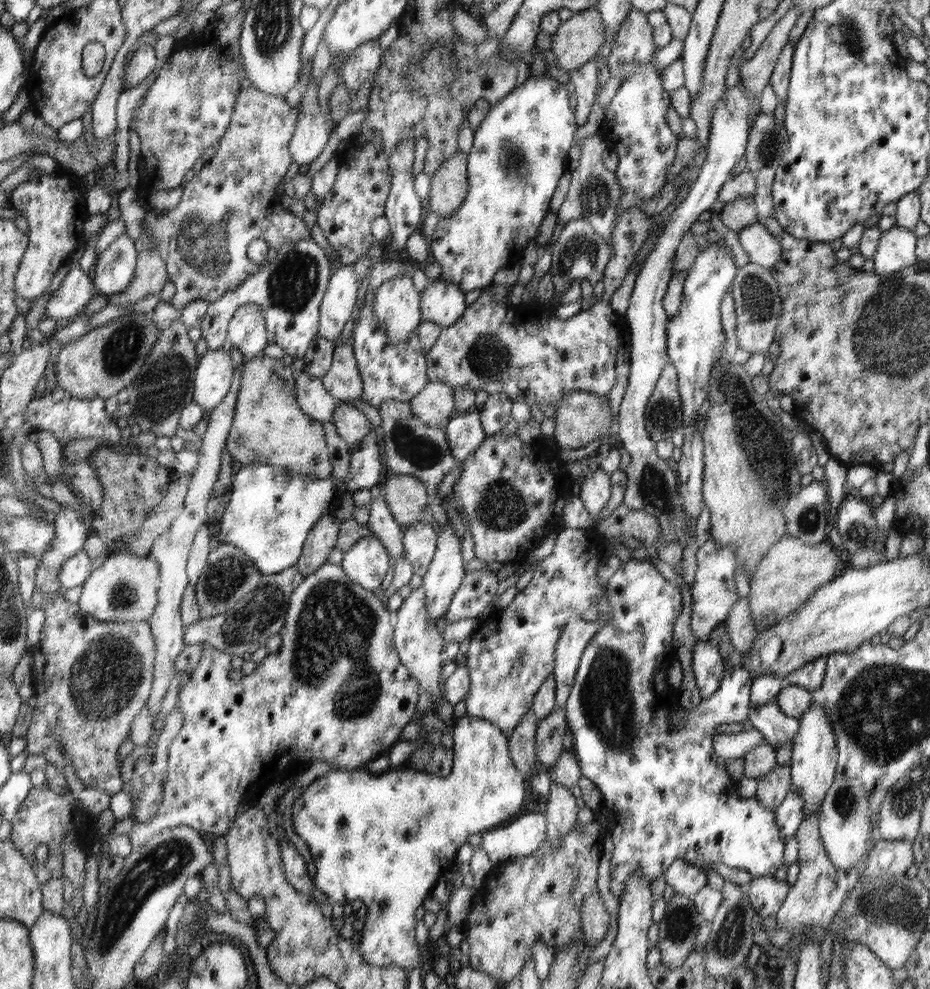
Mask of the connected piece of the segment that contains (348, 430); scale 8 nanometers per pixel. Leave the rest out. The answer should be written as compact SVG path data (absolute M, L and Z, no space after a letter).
M341 403L335 410L332 421L337 434L349 445L355 446L375 430L366 416L350 403Z

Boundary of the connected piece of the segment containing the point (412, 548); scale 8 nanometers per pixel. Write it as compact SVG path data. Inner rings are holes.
M416 522L407 527L402 544L404 557L412 563L414 572L424 577L436 550L437 534L434 528L430 524Z

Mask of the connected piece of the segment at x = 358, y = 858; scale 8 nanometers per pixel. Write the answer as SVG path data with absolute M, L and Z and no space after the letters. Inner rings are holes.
M464 714L455 720L449 735L452 735L453 738L453 747L451 748L453 752L453 767L446 778L438 780L438 775L431 772L410 772L410 774L406 774L406 772L391 772L391 770L386 770L379 774L371 773L370 771L358 771L357 769L352 769L351 771L328 771L326 775L318 777L315 781L311 782L292 805L292 826L296 834L306 842L310 849L310 854L314 859L316 872L313 880L316 888L328 896L328 901L332 904L338 903L345 906L354 900L362 900L362 903L368 907L367 916L364 926L361 928L362 932L358 941L359 952L364 957L364 960L367 960L372 965L400 967L408 971L418 968L420 954L418 954L418 942L414 938L416 910L418 910L418 906L422 906L422 900L430 894L430 890L438 882L440 874L446 872L446 870L452 873L457 867L455 858L462 844L466 844L467 841L473 841L484 830L494 829L496 826L501 826L507 820L515 818L515 815L520 812L522 804L524 804L524 796L526 796L526 788L524 786L527 782L521 778L519 770L512 764L506 734L491 722Z

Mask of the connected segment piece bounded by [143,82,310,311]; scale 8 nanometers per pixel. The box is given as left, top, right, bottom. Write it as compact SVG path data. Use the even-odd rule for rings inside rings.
M251 82L245 83L237 94L227 134L220 139L214 157L182 186L184 194L178 206L170 211L146 209L143 233L157 244L156 249L167 264L169 280L176 286L170 302L175 309L180 311L194 300L218 300L256 274L266 261L274 260L283 244L309 238L304 219L283 207L278 210L281 204L277 184L293 162L289 140L298 115L296 104L266 94ZM252 240L265 240L268 244L264 263L255 263L246 255Z

